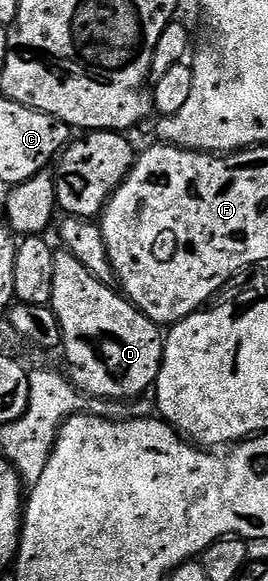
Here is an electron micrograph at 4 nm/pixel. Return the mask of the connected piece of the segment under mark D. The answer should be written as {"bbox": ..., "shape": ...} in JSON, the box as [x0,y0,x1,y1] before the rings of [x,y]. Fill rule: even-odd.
{"bbox":[52,250,165,400],"shape":[[[61,250],[57,252],[55,258],[55,290],[53,291],[52,302],[53,313],[59,318],[59,326],[61,327],[61,348],[65,352],[65,360],[70,364],[67,369],[67,375],[86,396],[97,396],[101,400],[135,400],[146,395],[145,392],[154,387],[159,378],[159,370],[163,362],[163,354],[165,353],[165,336],[162,329],[154,324],[152,320],[138,310],[138,308],[129,301],[116,287],[99,282],[99,278],[92,276],[87,270],[87,266],[83,266],[83,262],[79,262],[79,258],[75,258],[70,252]]]}

